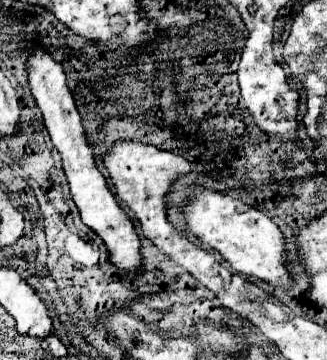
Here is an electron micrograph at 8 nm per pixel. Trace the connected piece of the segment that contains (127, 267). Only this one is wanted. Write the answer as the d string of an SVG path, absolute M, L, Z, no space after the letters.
M34 49L28 59L28 81L32 87L32 95L44 115L44 125L50 133L50 139L58 153L62 155L64 171L70 183L72 199L80 211L82 223L92 229L108 247L108 261L122 271L124 275L138 277L142 273L142 257L140 257L140 237L136 235L136 229L130 221L130 217L124 213L124 209L114 199L112 191L108 189L108 183L104 175L98 171L94 161L94 151L86 139L82 117L76 109L74 97L66 85L64 69L60 63L56 63L44 49Z

